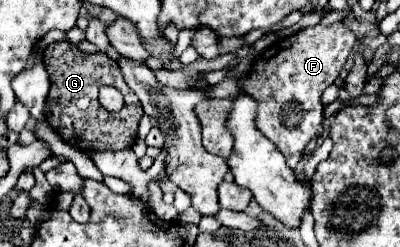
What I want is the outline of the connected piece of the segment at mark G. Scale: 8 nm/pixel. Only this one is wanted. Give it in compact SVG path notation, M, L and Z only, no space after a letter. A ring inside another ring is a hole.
M52 42L44 50L44 68L52 84L44 118L64 142L82 152L128 150L134 146L138 122L144 112L140 100L136 100L136 94L124 82L116 60L108 58L106 54L86 54L70 42ZM102 84L112 84L124 94L126 104L120 112L108 112L100 106L98 90Z

